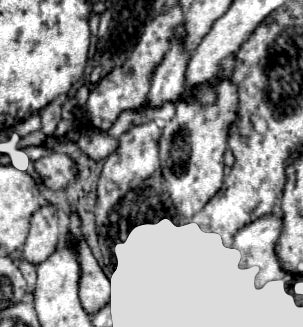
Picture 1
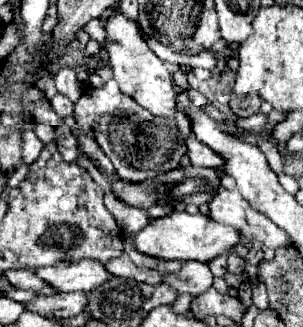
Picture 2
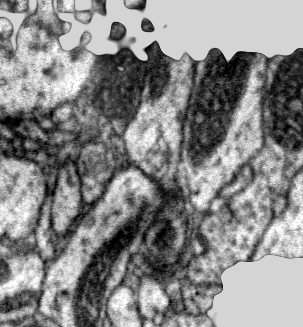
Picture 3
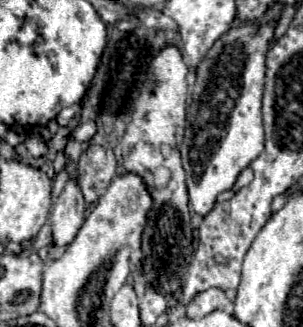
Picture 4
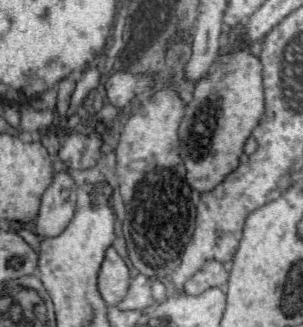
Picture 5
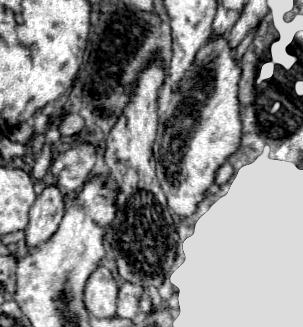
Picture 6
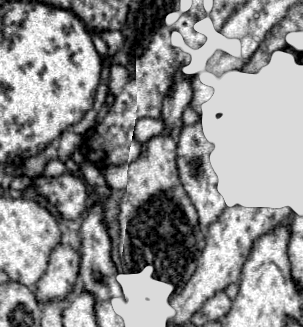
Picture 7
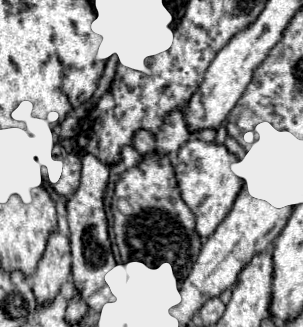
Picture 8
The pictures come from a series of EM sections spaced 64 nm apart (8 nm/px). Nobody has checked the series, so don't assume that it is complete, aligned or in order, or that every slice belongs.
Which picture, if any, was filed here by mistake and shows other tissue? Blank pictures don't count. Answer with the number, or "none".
2

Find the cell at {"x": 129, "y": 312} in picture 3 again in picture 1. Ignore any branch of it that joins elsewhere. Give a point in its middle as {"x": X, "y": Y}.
{"x": 96, "y": 291}

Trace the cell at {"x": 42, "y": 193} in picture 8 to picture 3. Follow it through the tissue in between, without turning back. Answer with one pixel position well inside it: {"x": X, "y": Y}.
{"x": 11, "y": 208}

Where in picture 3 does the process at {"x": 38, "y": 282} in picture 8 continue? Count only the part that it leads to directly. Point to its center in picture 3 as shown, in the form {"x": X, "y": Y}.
{"x": 66, "y": 207}

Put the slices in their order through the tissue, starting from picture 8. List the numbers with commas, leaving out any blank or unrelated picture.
8, 7, 1, 5, 6, 4, 3

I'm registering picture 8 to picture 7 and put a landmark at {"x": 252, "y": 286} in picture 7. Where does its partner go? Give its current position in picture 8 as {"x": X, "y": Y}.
{"x": 241, "y": 293}

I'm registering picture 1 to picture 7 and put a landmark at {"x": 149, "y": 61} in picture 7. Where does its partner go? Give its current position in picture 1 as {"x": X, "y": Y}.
{"x": 136, "y": 54}

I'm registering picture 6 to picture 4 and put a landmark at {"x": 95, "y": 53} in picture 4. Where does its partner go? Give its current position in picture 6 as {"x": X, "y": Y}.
{"x": 80, "y": 37}

